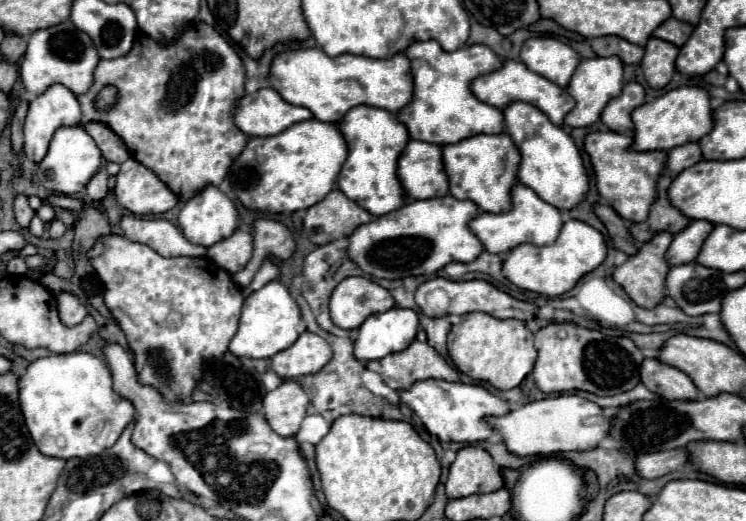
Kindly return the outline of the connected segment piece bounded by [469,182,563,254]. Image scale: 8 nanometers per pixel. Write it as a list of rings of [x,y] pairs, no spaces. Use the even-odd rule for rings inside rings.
[[[517,182],[517,186],[513,186],[511,190],[511,210],[503,212],[503,214],[485,214],[481,212],[479,216],[475,216],[469,222],[471,232],[481,240],[481,244],[485,246],[487,252],[491,254],[507,254],[511,248],[515,248],[517,244],[523,242],[531,242],[537,246],[547,246],[551,242],[555,242],[555,238],[559,236],[559,230],[563,226],[561,220],[561,212],[543,202],[531,188],[523,186],[521,182]]]

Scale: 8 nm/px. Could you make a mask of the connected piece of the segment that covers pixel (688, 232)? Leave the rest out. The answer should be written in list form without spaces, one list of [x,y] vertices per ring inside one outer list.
[[[705,220],[689,222],[689,226],[685,230],[681,230],[679,234],[673,236],[673,242],[665,254],[667,264],[677,266],[677,264],[693,262],[701,250],[703,240],[711,232],[711,228],[713,228],[713,224],[705,222]]]

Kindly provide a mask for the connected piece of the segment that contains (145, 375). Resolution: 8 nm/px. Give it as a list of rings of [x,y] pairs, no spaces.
[[[109,234],[99,238],[87,252],[91,266],[105,284],[105,306],[117,320],[133,354],[137,380],[153,386],[165,402],[185,402],[203,380],[203,362],[221,358],[237,332],[241,306],[245,302],[231,274],[215,266],[209,258],[165,258],[147,244],[131,242],[125,236]]]

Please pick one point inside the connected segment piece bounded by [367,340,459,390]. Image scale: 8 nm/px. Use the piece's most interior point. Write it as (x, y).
(418, 362)

